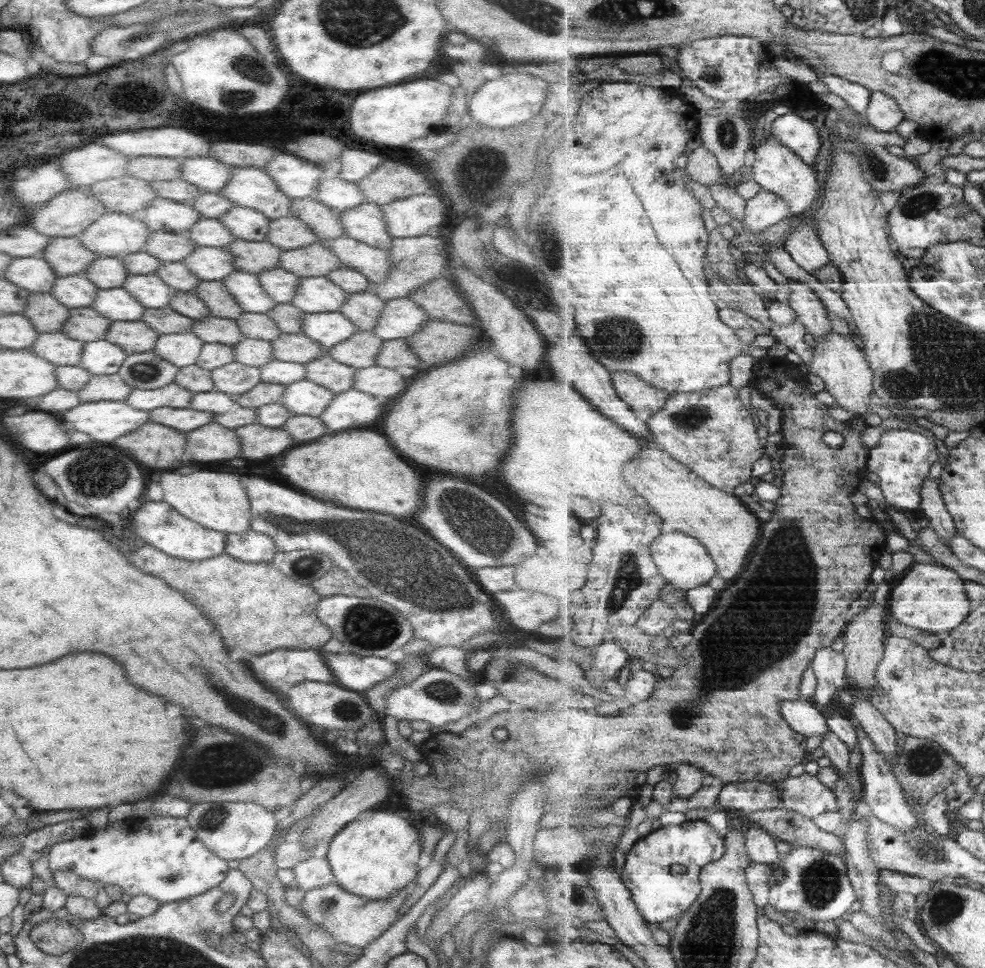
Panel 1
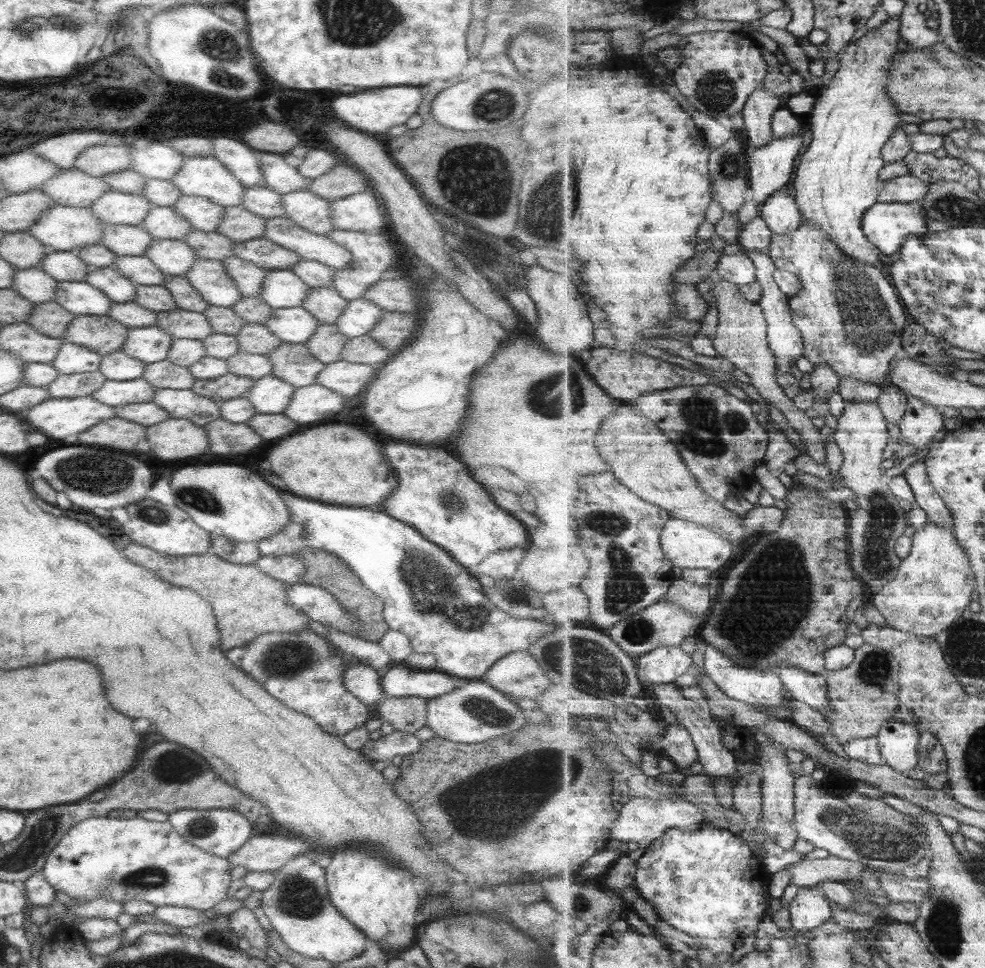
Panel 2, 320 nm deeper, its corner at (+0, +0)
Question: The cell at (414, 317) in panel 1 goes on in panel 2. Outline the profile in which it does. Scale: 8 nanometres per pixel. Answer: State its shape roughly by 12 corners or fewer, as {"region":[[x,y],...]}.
{"region":[[363,298],[347,301],[334,325],[353,338],[367,334],[381,316]]}

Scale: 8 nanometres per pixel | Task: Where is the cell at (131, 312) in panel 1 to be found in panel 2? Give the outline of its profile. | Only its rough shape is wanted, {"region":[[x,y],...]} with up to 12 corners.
{"region":[[56,281],[73,315],[106,315],[111,301],[86,282]]}

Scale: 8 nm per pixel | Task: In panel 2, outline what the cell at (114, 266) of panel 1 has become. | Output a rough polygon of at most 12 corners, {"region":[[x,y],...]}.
{"region":[[70,251],[45,254],[39,268],[59,282],[81,282],[90,270]]}

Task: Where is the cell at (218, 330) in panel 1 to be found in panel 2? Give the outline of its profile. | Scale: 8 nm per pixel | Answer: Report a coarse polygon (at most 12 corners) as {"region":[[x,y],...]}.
{"region":[[177,308],[156,313],[171,339],[202,341],[213,333],[205,315]]}

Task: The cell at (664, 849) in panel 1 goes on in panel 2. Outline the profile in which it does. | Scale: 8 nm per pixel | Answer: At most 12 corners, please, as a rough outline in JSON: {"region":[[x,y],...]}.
{"region":[[671,828],[635,888],[689,936],[759,930],[772,874],[745,840]]}

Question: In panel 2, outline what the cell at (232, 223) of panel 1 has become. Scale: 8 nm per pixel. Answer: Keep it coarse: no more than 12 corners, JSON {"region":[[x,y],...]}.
{"region":[[179,195],[171,207],[193,231],[217,232],[221,206]]}

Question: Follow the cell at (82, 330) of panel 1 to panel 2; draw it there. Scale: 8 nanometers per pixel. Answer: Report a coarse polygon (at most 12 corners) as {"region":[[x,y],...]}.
{"region":[[54,301],[33,305],[26,323],[60,339],[73,314]]}

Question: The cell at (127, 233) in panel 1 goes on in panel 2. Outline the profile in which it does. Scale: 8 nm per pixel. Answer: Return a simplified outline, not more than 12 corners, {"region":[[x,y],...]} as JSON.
{"region":[[54,204],[27,234],[47,254],[99,244],[90,207]]}

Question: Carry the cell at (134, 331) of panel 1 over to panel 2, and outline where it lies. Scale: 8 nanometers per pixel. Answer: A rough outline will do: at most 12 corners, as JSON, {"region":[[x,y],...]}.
{"region":[[74,315],[60,340],[102,357],[120,350],[126,326]]}

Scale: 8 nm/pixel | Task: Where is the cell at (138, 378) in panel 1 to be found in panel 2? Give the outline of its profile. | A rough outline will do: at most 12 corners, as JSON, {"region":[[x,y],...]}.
{"region":[[120,350],[100,358],[104,380],[133,380],[145,364]]}

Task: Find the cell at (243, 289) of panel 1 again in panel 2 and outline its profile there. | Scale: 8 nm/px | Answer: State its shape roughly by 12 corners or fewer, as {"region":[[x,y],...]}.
{"region":[[196,259],[183,276],[211,306],[241,298],[219,260]]}

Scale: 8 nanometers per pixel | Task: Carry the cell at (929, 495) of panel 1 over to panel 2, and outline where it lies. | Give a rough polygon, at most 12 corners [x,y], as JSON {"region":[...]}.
{"region":[[908,395],[899,425],[916,454],[943,430],[941,410]]}

